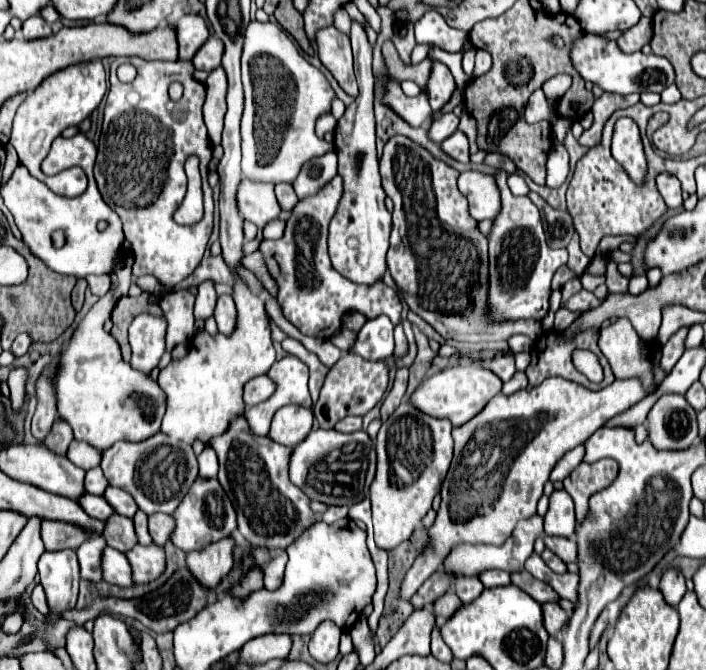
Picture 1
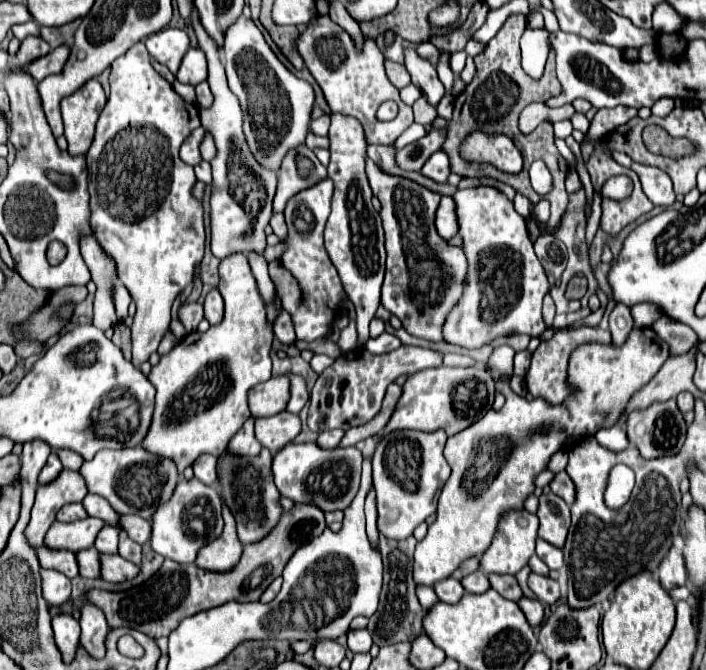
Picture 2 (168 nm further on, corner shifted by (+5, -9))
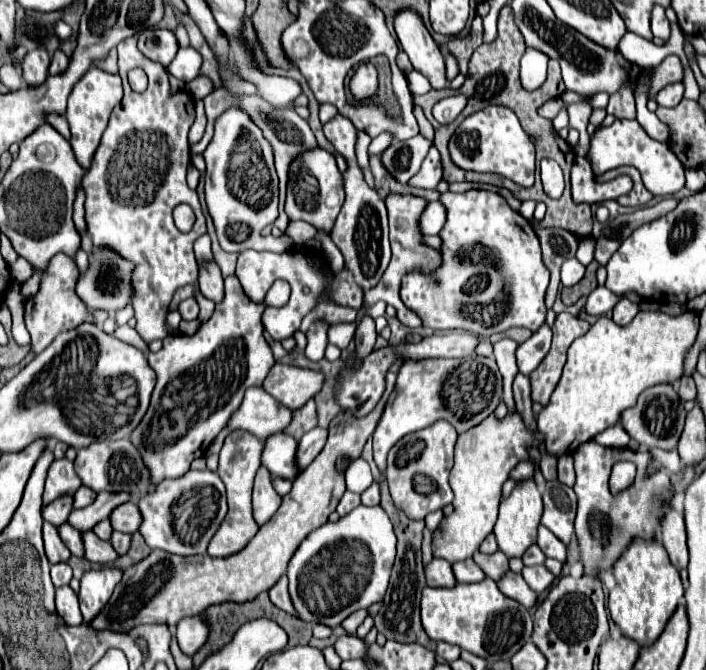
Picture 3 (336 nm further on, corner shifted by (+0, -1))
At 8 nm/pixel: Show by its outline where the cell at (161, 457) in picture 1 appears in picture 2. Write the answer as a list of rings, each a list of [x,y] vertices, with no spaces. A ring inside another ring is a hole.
[[[142,445],[118,451],[104,449],[96,453],[94,459],[84,461],[80,475],[86,479],[88,491],[106,497],[120,515],[140,515],[144,519],[152,519],[158,505],[170,501],[180,481],[180,473],[172,459],[152,455]]]

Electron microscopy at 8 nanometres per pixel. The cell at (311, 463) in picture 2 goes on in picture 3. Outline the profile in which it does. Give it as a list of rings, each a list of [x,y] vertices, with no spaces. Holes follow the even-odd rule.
[[[275,433],[263,441],[261,465],[269,469],[273,477],[295,479],[297,469],[293,465],[293,457],[297,453],[297,441],[291,435]]]

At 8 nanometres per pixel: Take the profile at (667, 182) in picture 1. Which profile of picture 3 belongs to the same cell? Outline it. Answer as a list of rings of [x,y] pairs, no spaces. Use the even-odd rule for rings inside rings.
[[[615,119],[613,125],[599,127],[591,139],[589,163],[591,163],[595,175],[603,175],[605,171],[621,167],[621,165],[633,165],[641,171],[643,183],[645,183],[647,191],[651,191],[653,195],[671,195],[671,193],[677,193],[679,189],[683,189],[683,185],[685,185],[685,167],[675,157],[671,147],[651,139],[635,119],[631,119],[631,121]]]

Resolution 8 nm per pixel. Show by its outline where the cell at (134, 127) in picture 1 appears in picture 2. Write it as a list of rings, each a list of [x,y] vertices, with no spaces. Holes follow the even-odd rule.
[[[144,43],[134,45],[112,63],[110,97],[96,123],[94,141],[86,153],[88,159],[88,187],[90,187],[90,225],[96,239],[108,251],[118,269],[120,283],[130,291],[136,303],[132,323],[132,365],[140,367],[158,349],[168,331],[170,309],[178,293],[192,283],[194,269],[204,257],[204,209],[202,201],[192,195],[196,175],[194,167],[184,165],[178,157],[182,141],[200,127],[200,113],[196,105],[186,103],[172,85],[160,77],[152,65]]]

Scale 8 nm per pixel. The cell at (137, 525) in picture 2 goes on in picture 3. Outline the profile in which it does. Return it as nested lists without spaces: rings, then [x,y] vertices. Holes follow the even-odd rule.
[[[129,501],[129,503],[123,503],[117,509],[113,509],[109,515],[109,521],[115,531],[135,533],[141,525],[141,513],[139,513],[137,505],[133,501]]]

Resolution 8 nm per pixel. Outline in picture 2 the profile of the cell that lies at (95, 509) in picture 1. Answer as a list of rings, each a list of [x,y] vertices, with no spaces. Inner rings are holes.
[[[82,503],[64,505],[64,507],[58,511],[58,515],[56,515],[58,521],[78,521],[78,519],[86,519],[86,517],[88,517],[88,513],[84,511],[84,505],[82,505]]]

